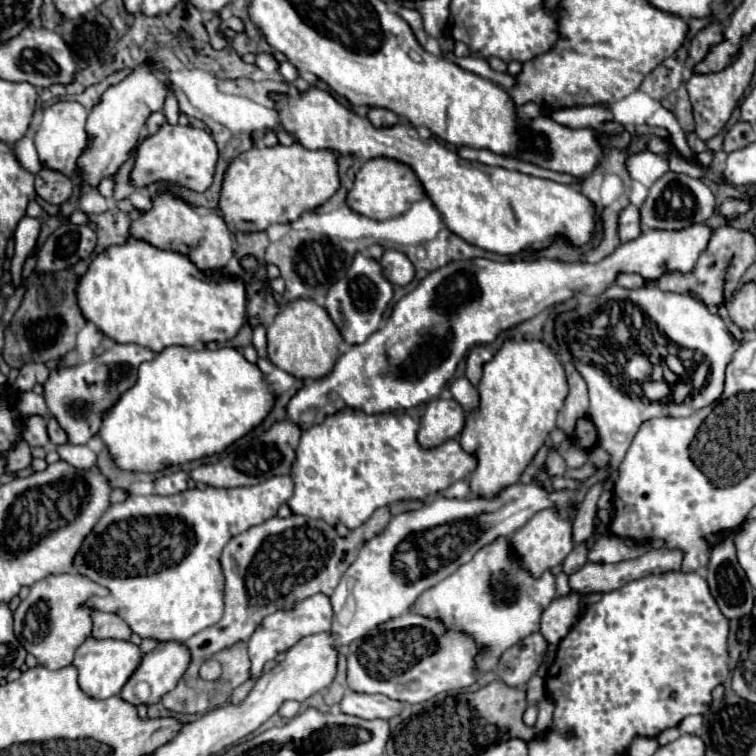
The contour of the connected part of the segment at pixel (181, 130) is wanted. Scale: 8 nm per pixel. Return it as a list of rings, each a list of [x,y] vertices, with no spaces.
[[[162,124],[162,128],[146,138],[136,152],[136,166],[132,170],[132,182],[136,186],[146,186],[150,182],[166,182],[186,186],[194,192],[206,192],[214,180],[218,160],[218,148],[214,138],[206,130],[198,130],[192,126],[170,126]]]

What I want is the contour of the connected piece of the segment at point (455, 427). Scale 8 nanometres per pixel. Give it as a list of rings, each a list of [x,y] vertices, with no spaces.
[[[436,398],[426,406],[420,422],[418,442],[424,448],[434,448],[450,438],[456,438],[464,428],[466,412],[454,398]]]

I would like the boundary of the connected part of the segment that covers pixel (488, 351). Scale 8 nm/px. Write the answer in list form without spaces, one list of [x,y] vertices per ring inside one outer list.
[[[476,346],[468,360],[466,360],[466,378],[476,386],[482,378],[482,368],[486,362],[490,362],[494,356],[494,350],[490,346]]]

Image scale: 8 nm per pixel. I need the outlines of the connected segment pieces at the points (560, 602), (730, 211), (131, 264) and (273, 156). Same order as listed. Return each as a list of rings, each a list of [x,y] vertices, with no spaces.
[[[578,592],[568,594],[564,598],[556,598],[542,614],[540,634],[549,644],[558,645],[562,636],[566,636],[566,632],[570,632],[570,628],[574,626],[578,612],[580,612],[580,594]]]
[[[728,198],[728,200],[724,200],[724,204],[720,206],[720,212],[722,212],[726,218],[734,218],[734,216],[738,216],[738,214],[746,212],[748,208],[750,208],[750,204],[748,204],[748,202],[740,202],[740,200]]]
[[[128,238],[126,244],[110,246],[92,260],[78,284],[78,304],[84,318],[96,324],[108,338],[122,344],[140,344],[154,354],[160,354],[168,346],[194,348],[208,342],[232,340],[246,318],[246,284],[240,276],[234,276],[230,268],[216,270],[208,276],[180,252],[160,250],[144,240]]]
[[[298,142],[290,146],[254,146],[248,152],[242,152],[226,170],[222,196],[220,196],[220,212],[222,218],[234,224],[240,232],[260,232],[266,230],[274,222],[294,222],[302,212],[314,210],[322,206],[340,186],[338,178],[338,156],[334,150],[306,150]]]

